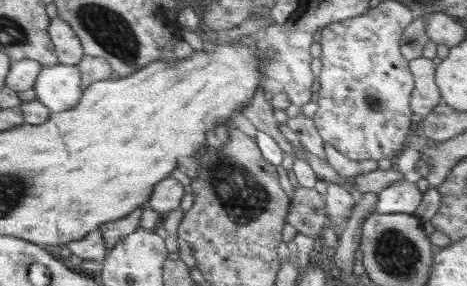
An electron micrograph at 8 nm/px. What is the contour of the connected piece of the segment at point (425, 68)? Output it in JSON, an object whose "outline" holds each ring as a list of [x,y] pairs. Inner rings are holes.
{"outline":[[[420,56],[410,61],[410,67],[415,79],[415,89],[411,93],[411,108],[419,118],[430,116],[442,101],[442,93],[438,93],[439,85],[435,82],[436,63]]]}

